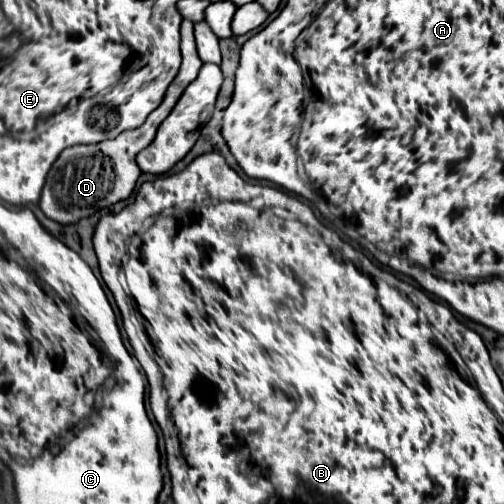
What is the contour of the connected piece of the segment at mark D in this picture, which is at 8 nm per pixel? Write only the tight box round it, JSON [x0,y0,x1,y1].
[39,21,203,225]

